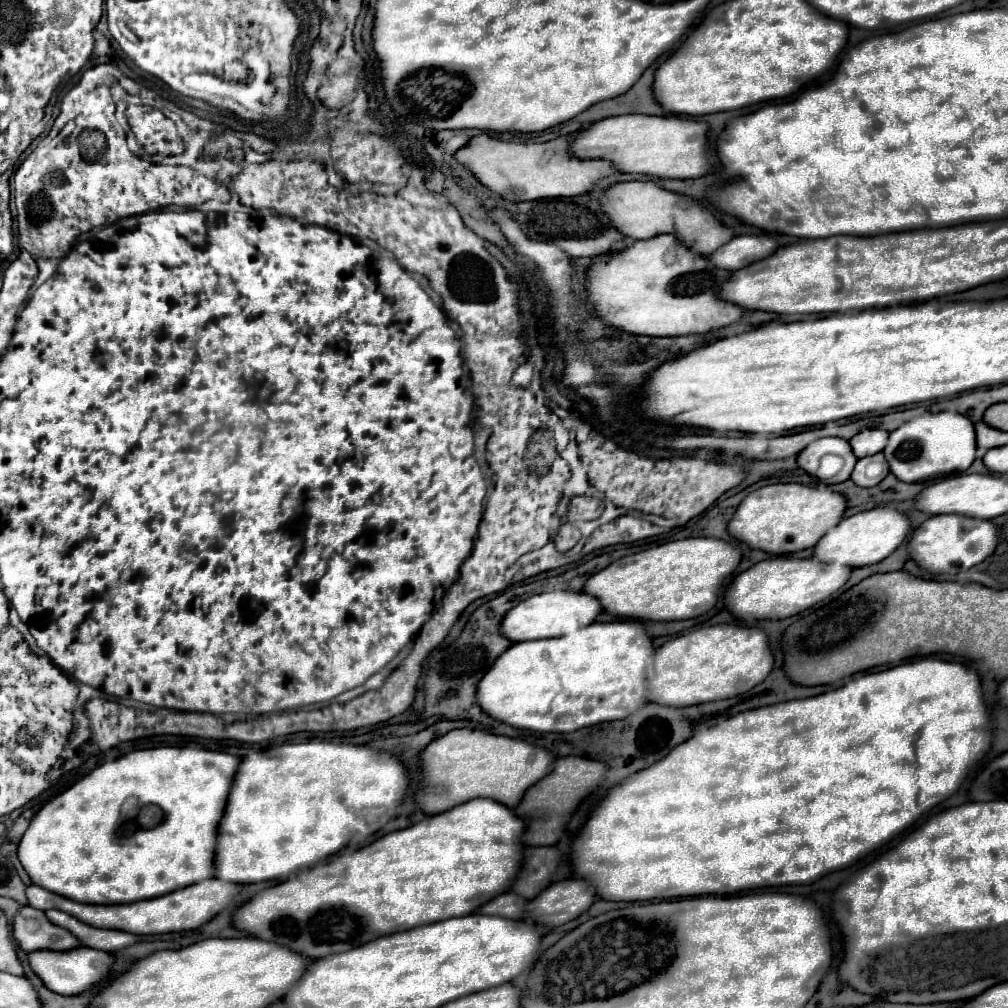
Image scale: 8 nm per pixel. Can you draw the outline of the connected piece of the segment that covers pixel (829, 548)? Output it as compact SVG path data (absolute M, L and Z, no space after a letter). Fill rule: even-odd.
M876 506L872 510L858 512L854 516L844 518L838 526L834 526L814 548L814 558L820 562L840 562L846 566L868 566L890 556L912 532L912 522L906 514L888 508Z

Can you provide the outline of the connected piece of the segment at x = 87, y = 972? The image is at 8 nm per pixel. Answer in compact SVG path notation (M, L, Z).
M92 948L70 950L68 954L52 954L50 950L40 950L36 954L30 954L30 968L40 976L46 988L62 996L76 996L94 988L110 974L112 964L114 964L112 954L102 952L102 950L92 950Z

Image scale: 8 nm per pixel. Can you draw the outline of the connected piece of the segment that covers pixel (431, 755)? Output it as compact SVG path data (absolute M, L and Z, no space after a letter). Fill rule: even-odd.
M462 728L430 742L420 758L424 778L418 802L426 814L440 814L474 798L492 798L514 808L520 804L524 792L552 770L558 756L524 740Z

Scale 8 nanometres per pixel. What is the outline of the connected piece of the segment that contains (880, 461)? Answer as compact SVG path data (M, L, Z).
M878 452L878 454L872 454L872 456L860 458L850 478L858 486L868 488L868 486L876 486L878 482L882 482L888 474L890 474L890 466L888 466L884 454Z

